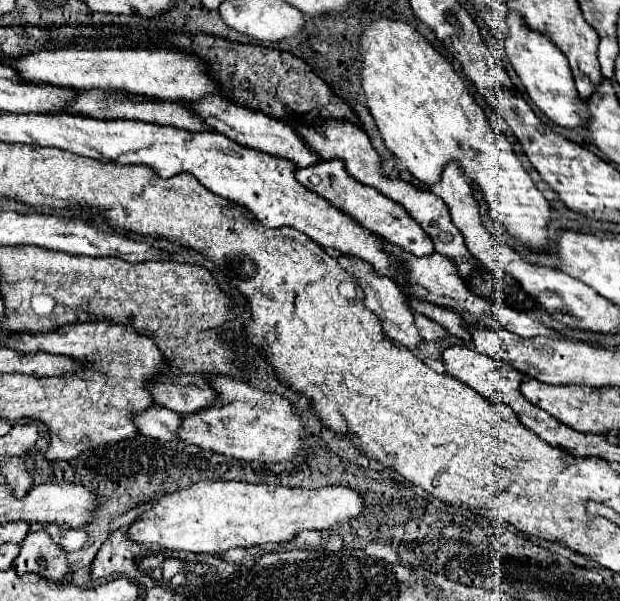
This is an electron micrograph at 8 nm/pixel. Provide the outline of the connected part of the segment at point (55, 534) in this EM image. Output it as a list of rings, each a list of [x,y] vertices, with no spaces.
[[[48,524],[44,526],[44,530],[50,534],[50,538],[66,552],[74,552],[74,550],[80,550],[86,540],[88,540],[88,534],[86,530],[70,530],[70,528],[54,528],[54,524]]]

